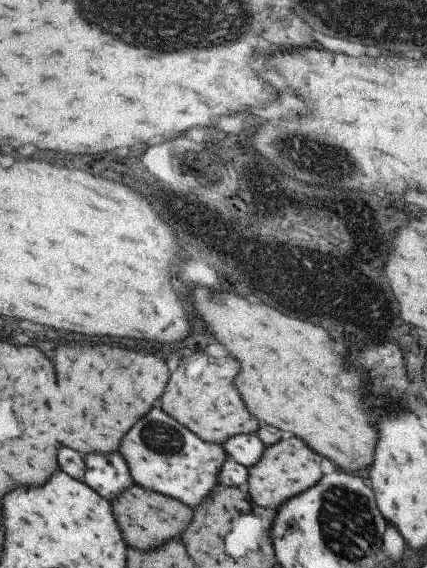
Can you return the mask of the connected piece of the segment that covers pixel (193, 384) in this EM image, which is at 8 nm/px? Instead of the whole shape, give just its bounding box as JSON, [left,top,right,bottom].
[161,352,257,445]

